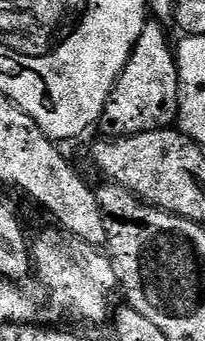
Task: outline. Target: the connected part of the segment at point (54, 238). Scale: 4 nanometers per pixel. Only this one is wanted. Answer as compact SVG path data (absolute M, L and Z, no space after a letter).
M54 229L33 238L33 272L36 277L38 273L43 287L50 292L51 299L60 308L67 309L72 316L90 325L98 325L106 316L106 320L111 316L110 296L119 288L114 262L99 246L90 245L71 233Z

